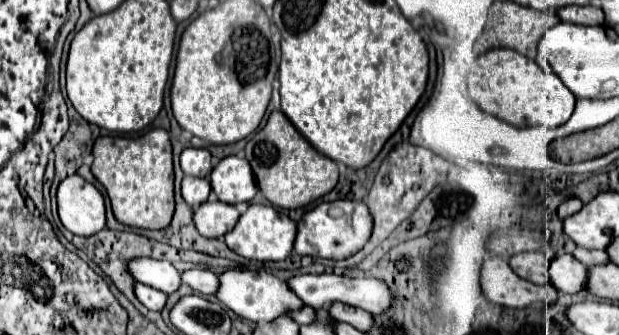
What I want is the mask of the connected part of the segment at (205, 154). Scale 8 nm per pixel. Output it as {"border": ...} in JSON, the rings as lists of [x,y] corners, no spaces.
{"border":[[[185,148],[181,154],[181,168],[187,176],[207,178],[211,172],[211,154],[205,148]]]}

